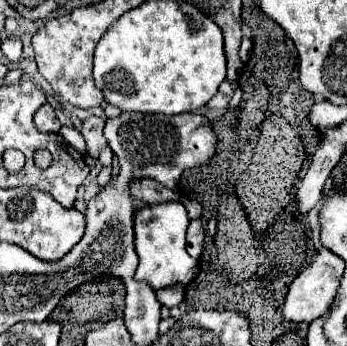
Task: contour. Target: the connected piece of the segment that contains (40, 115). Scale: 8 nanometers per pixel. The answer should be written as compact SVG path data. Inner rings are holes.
M45 103L37 113L35 113L35 123L37 123L37 129L43 131L43 133L55 133L61 129L61 123L53 111L53 107L49 103Z

